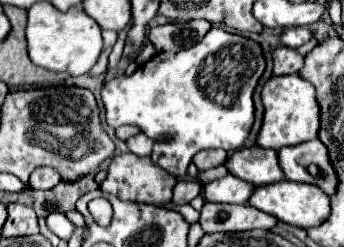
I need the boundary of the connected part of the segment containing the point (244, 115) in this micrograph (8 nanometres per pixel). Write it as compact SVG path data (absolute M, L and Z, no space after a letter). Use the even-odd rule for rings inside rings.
M213 26L205 34L205 38L193 48L187 48L175 54L159 52L147 64L139 66L131 76L119 74L103 82L101 102L105 108L105 122L113 128L123 124L137 126L145 136L153 138L155 142L153 154L151 154L155 164L165 168L175 178L183 178L187 176L187 166L197 152L209 150L209 148L223 148L227 152L235 152L243 148L249 136L249 130L253 126L253 112L255 112L253 90L263 70L265 70L265 60L257 42ZM163 134L169 136L169 142L157 140Z

